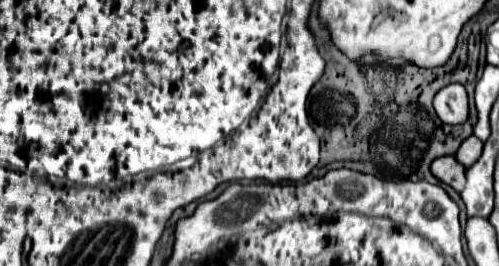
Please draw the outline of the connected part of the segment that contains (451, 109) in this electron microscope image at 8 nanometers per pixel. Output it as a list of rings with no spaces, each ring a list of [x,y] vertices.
[[[450,84],[434,96],[434,110],[444,124],[462,124],[468,118],[468,96],[462,84]]]

